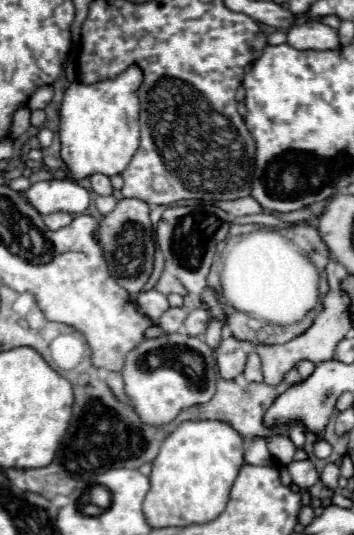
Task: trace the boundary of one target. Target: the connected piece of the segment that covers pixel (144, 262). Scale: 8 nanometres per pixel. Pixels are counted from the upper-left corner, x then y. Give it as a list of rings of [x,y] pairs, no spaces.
[[[136,198],[118,200],[116,208],[100,218],[98,224],[98,244],[102,246],[106,266],[112,278],[126,288],[130,294],[138,294],[154,268],[154,252],[156,244],[152,238],[152,222],[150,222],[150,206]]]

